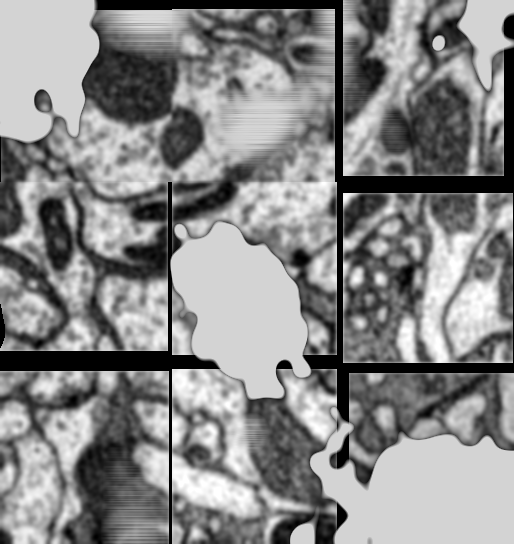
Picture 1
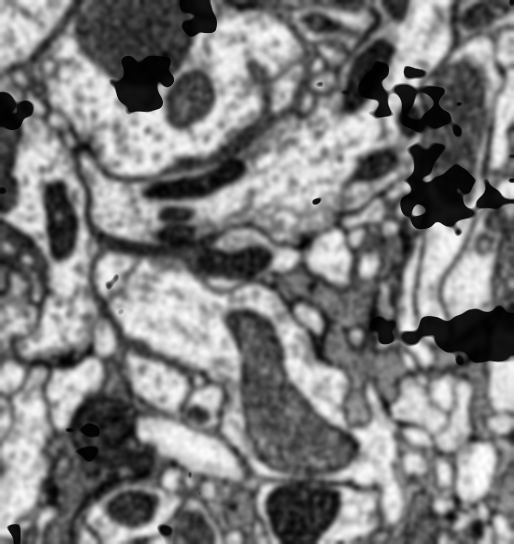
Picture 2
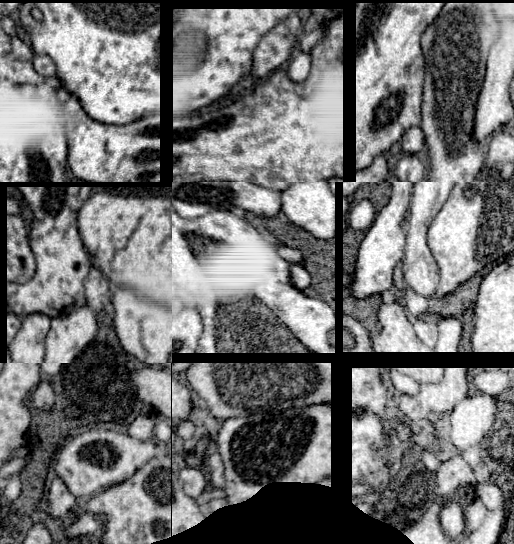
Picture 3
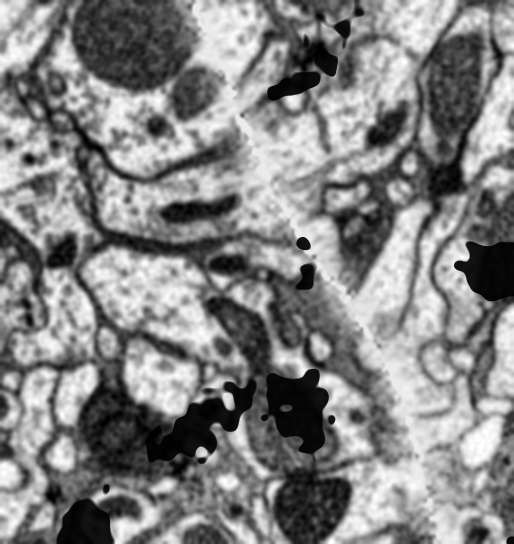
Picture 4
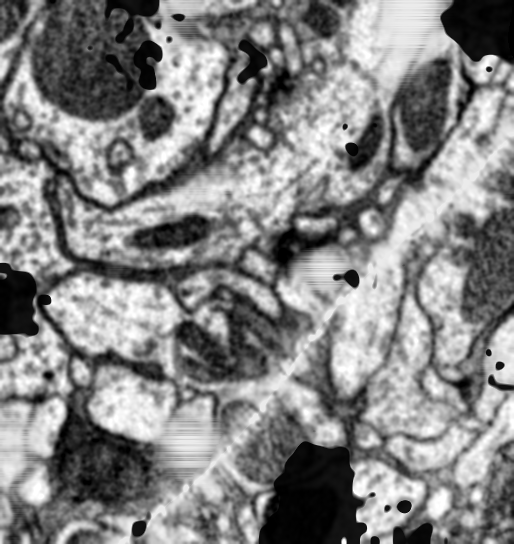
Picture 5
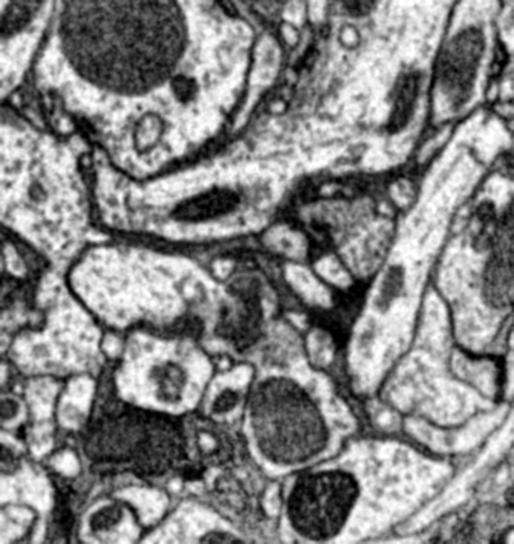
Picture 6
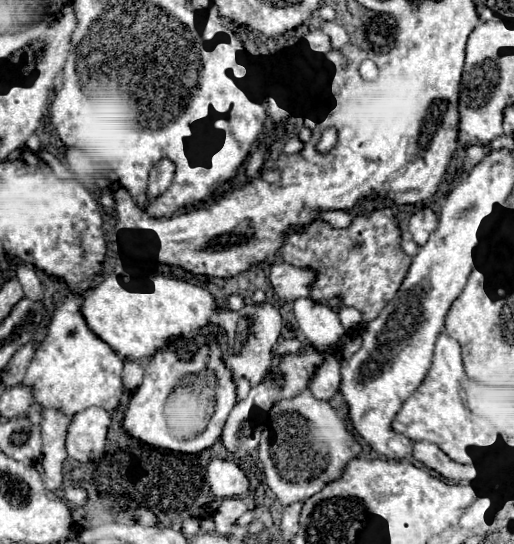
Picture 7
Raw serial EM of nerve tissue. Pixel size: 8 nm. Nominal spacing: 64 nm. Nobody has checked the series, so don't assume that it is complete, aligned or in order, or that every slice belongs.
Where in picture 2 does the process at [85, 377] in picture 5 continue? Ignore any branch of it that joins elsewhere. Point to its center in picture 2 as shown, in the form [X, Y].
[106, 339]

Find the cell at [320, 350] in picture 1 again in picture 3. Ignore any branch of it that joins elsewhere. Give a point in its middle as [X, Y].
[293, 257]

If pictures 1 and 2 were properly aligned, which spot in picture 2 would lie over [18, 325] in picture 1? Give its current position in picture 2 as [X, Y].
[17, 301]

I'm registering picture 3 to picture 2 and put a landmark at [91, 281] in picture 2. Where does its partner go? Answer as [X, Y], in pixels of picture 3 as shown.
[81, 230]

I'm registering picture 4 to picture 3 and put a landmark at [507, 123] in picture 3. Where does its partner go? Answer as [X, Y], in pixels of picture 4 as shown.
[504, 151]

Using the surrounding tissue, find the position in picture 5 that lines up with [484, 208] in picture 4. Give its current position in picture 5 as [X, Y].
[467, 228]

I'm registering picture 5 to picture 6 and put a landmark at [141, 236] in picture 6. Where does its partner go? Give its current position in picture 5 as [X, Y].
[109, 262]

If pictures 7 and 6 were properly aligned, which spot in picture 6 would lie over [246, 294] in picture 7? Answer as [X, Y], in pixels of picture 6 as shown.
[229, 262]

